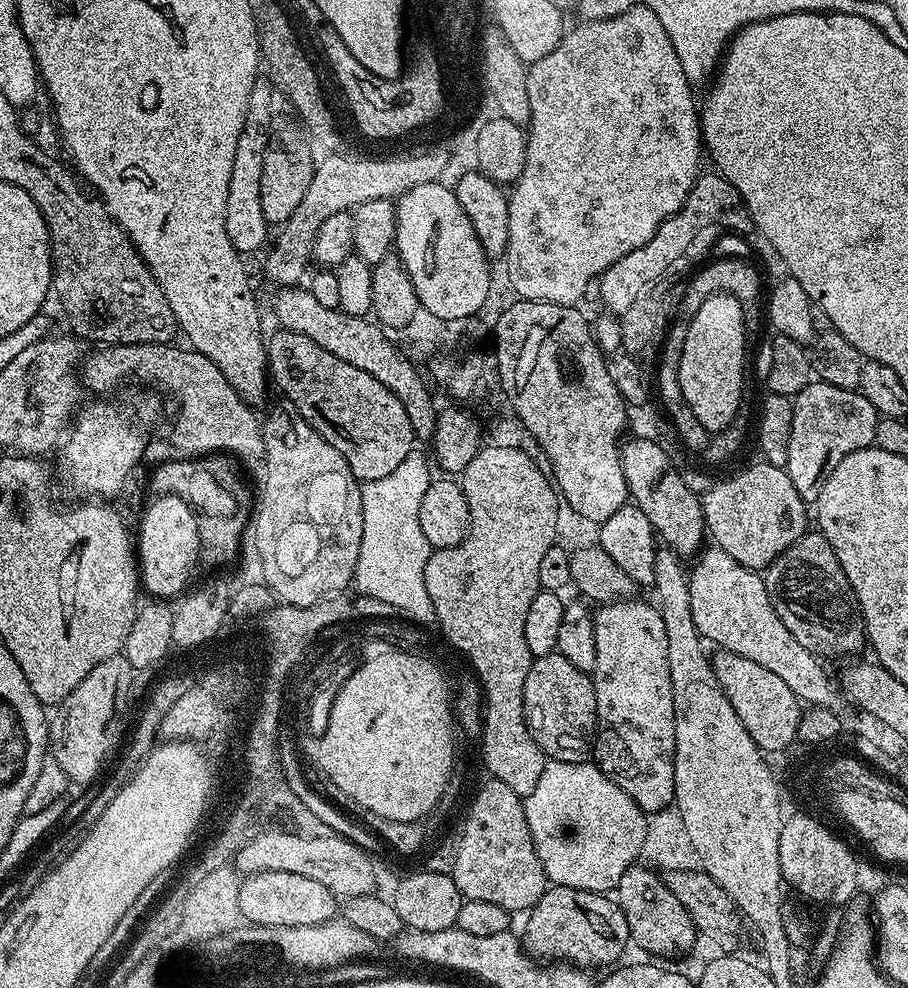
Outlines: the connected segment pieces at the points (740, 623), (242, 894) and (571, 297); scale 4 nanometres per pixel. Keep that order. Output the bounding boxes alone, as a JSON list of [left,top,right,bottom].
[[688,546,846,713],[239,871,338,928],[502,2,702,305]]

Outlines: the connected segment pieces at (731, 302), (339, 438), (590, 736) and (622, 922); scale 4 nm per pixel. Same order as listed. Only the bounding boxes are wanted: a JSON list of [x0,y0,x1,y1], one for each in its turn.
[[680,292,746,432],[266,328,414,482],[524,652,596,764],[522,884,630,970]]

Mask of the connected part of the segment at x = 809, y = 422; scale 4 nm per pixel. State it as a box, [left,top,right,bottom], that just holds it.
[786,380,878,502]

